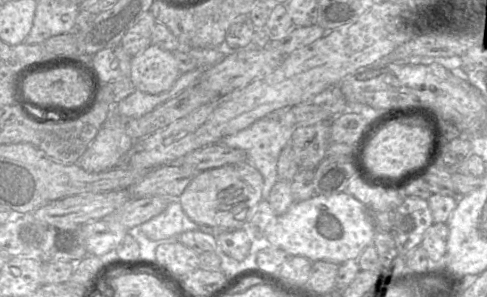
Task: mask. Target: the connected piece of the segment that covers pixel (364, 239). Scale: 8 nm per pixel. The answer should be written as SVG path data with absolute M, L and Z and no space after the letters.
M346 192L330 196L314 195L295 202L289 210L272 222L265 231L265 244L279 248L289 256L301 256L311 262L325 260L342 264L357 260L363 250L373 243L376 232L368 209Z

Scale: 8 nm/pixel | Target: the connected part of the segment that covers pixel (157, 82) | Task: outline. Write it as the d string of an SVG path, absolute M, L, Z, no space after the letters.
M150 45L131 58L129 78L138 91L163 93L179 76L179 65L172 51Z

